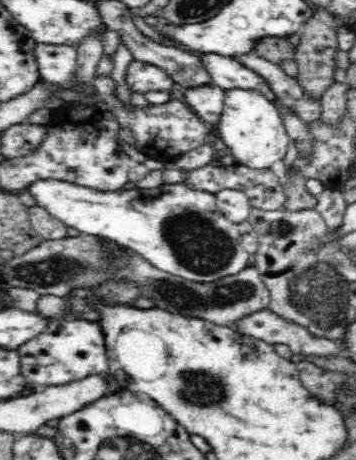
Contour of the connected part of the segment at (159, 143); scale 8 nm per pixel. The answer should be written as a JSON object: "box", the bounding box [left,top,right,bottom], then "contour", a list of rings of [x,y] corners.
{"box":[93,76,213,166],"contour":[[[101,76],[93,80],[94,87],[102,102],[110,108],[110,114],[116,118],[120,128],[129,129],[134,135],[134,145],[154,161],[156,166],[163,162],[177,160],[183,154],[192,151],[205,143],[208,136],[213,136],[212,129],[202,122],[192,109],[178,99],[171,99],[162,105],[148,105],[144,109],[140,107],[133,110],[126,109],[124,103],[116,97],[116,83],[108,76]]]}

